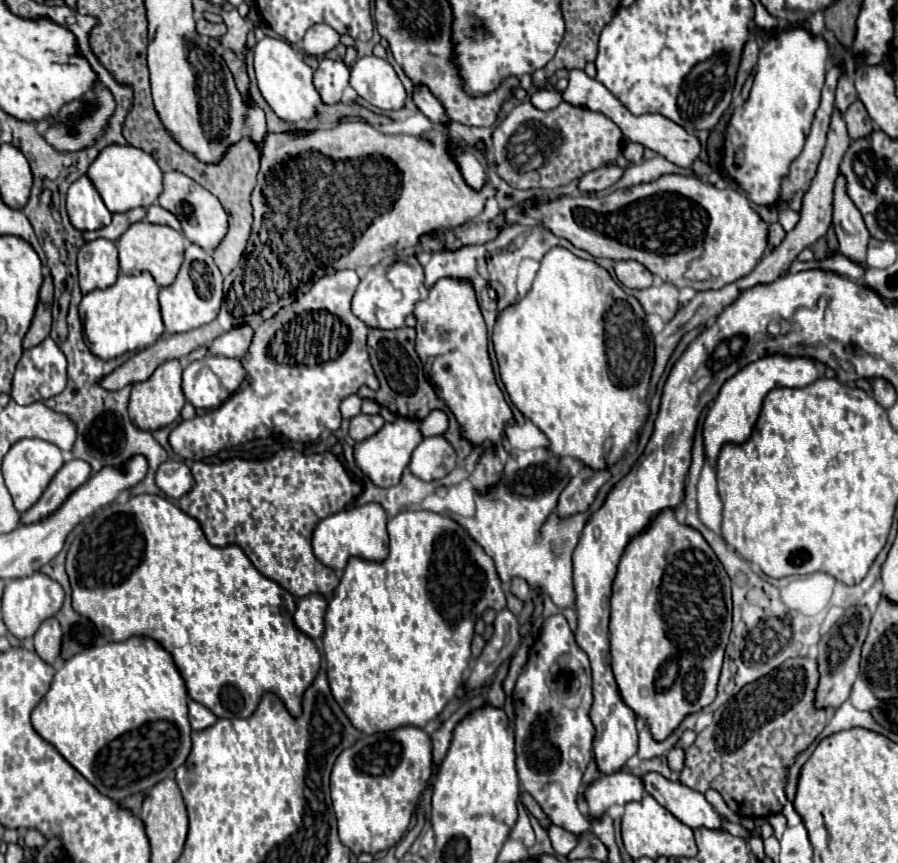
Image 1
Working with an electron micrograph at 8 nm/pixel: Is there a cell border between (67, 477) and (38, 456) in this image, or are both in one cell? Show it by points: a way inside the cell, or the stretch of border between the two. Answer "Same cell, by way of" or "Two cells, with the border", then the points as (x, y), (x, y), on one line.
Two cells, with the border (20, 514), (23, 514), (39, 501), (45, 489), (49, 486), (51, 479), (61, 470), (67, 458)

